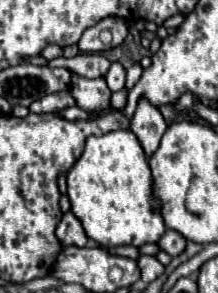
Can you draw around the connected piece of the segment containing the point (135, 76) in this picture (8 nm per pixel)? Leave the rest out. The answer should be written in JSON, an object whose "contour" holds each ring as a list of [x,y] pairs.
{"contour":[[[136,63],[126,71],[127,75],[126,75],[125,88],[127,88],[127,90],[131,90],[135,86],[135,84],[140,79],[142,72],[143,68],[140,66],[139,63]]]}

